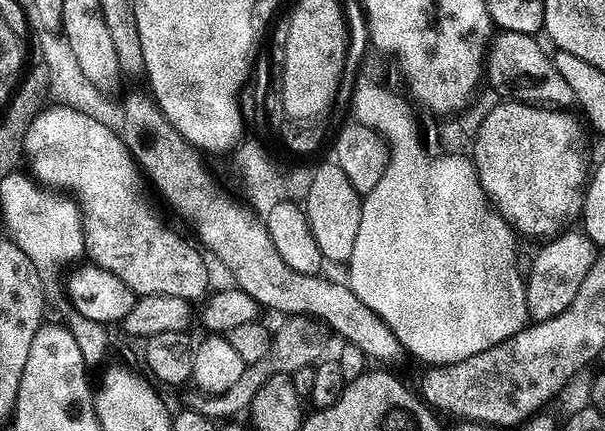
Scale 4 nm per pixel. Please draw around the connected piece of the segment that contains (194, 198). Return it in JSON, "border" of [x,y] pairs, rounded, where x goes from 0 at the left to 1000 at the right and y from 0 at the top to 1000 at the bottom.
{"border":[[[248,218],[202,223],[200,237],[208,269],[200,320],[218,369],[233,390],[235,404],[241,413],[245,406],[271,457],[322,524],[331,559],[375,617],[393,673],[418,689],[430,715],[463,722],[468,735],[512,733],[532,745],[564,784],[575,787],[597,821],[630,840],[625,845],[646,847],[640,842],[668,831],[669,817],[650,763],[643,763],[643,754],[636,754],[617,717],[585,684],[579,664],[565,654],[545,657],[527,638],[491,633],[464,606],[464,587],[451,578],[436,510],[367,452],[367,439],[355,427],[354,411],[336,381],[337,362],[307,332],[283,285],[264,283],[264,295],[250,285],[250,274],[260,267],[260,241]]]}

